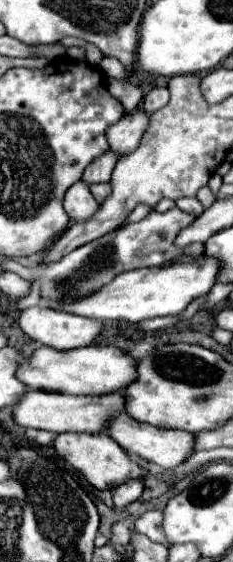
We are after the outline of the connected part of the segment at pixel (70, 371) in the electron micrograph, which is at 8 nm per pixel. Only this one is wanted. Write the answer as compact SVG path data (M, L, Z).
M89 345L81 349L57 351L51 347L39 347L35 353L23 361L17 369L17 379L29 389L53 391L65 395L105 395L125 389L137 377L135 361L113 345Z

